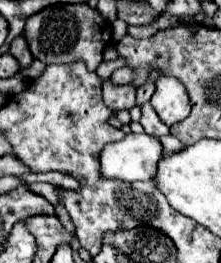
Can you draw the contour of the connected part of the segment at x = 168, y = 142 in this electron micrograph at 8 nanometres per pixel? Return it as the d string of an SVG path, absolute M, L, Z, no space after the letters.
M165 135L165 137L155 137L155 139L163 145L163 151L165 151L165 153L173 153L173 151L177 151L177 149L185 149L185 147L187 147L185 143L181 143L181 141L173 139L171 135Z

